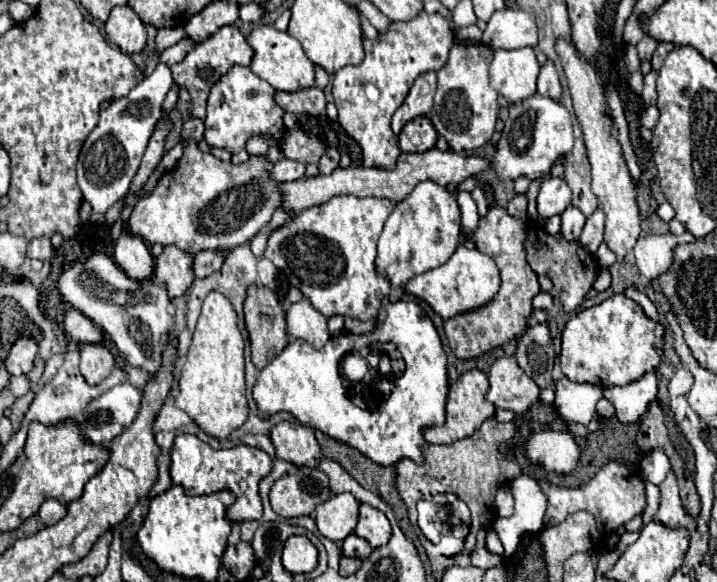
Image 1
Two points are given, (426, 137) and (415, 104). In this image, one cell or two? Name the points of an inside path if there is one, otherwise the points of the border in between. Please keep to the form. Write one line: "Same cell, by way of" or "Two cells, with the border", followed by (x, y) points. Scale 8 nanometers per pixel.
Two cells, with the border (398, 136), (402, 132), (404, 125), (406, 125), (408, 121), (412, 121), (412, 119), (415, 119), (416, 117), (429, 116)

